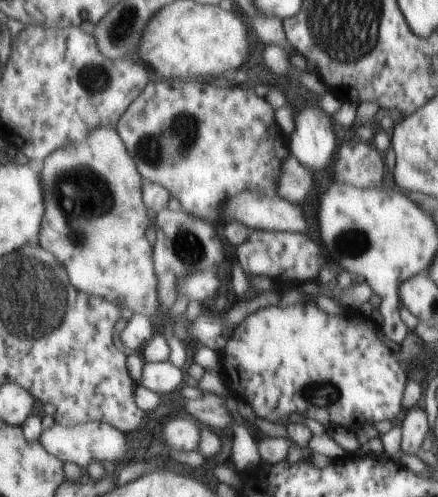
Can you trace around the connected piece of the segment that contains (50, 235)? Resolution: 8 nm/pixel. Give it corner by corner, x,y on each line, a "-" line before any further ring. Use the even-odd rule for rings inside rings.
99,127
83,144
67,144
44,160
43,184
47,186
47,218
40,228
39,243
59,256
71,268
70,281
79,292
99,295
121,308
158,318
163,313
160,303
159,277
156,273
154,246
147,240
147,228
153,225
153,214
144,200
144,183
138,163
131,156
116,128

